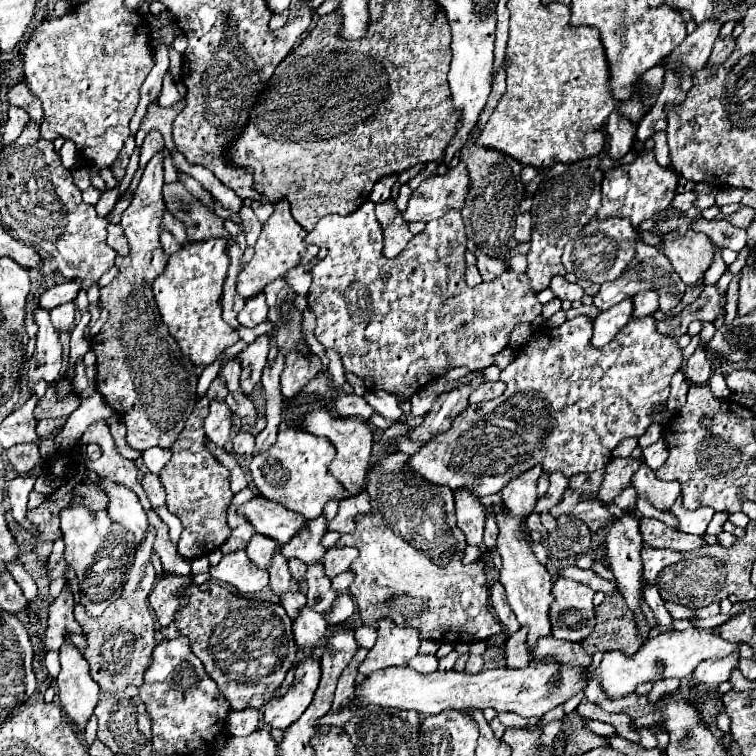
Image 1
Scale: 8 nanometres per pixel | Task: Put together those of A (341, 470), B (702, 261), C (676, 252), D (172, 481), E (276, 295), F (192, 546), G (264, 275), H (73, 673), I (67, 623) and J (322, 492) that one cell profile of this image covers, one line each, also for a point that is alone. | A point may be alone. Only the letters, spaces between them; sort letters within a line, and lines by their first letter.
A
B C
D F
E
G
H
I
J

